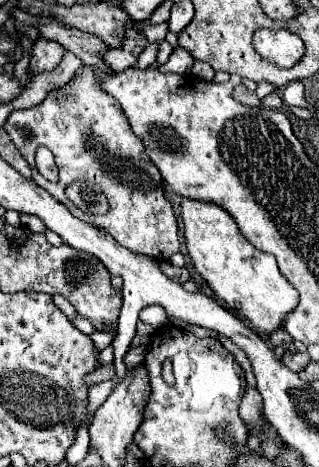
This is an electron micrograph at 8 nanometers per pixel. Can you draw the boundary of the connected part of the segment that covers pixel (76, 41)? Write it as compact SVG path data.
M50 22L42 28L38 28L40 34L48 40L60 42L66 50L76 54L86 66L98 68L102 74L112 74L112 68L106 68L102 52L108 50L108 44L104 44L98 36L92 36L88 32L80 32L74 28L64 28L58 22Z

